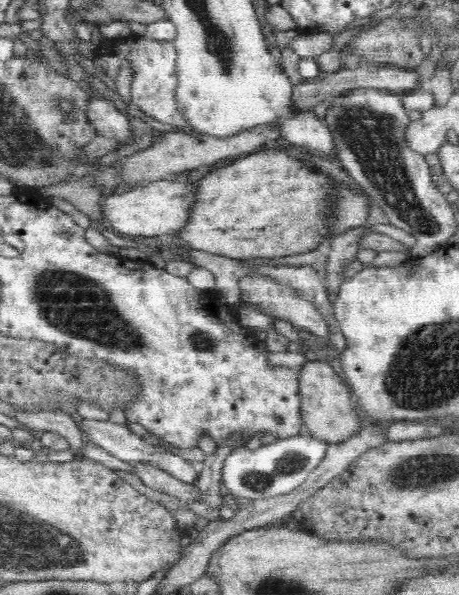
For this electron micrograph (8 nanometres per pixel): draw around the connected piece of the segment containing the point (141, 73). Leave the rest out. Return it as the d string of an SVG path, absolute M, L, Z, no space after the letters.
M145 35L139 36L137 40L129 45L124 56L129 57L129 60L133 60L133 66L135 66L135 78L131 82L131 101L146 115L155 118L161 123L178 127L187 126L183 118L177 113L175 99L173 99L172 90L176 83L175 58L177 54L172 41L159 41Z

